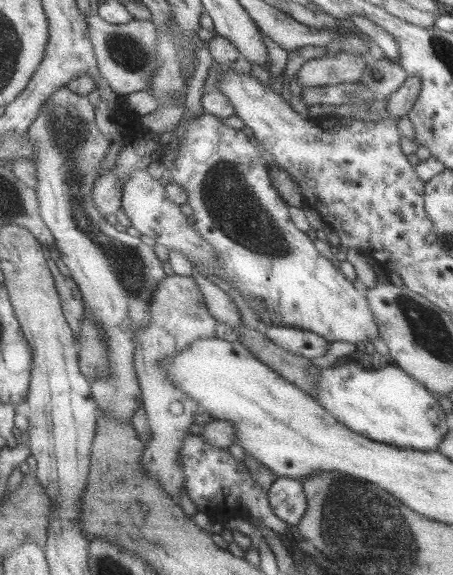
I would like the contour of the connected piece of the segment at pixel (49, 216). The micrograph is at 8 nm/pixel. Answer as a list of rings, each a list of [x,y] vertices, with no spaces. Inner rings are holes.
[[[64,86],[64,88],[61,88],[58,92],[52,95],[47,102],[44,102],[39,116],[33,122],[28,134],[30,139],[33,141],[33,146],[38,154],[38,157],[36,157],[35,160],[37,162],[38,178],[40,180],[40,183],[38,183],[37,196],[39,197],[38,205],[41,209],[42,219],[44,219],[44,222],[46,222],[46,224],[52,229],[57,242],[56,248],[60,249],[63,262],[68,268],[72,278],[74,278],[76,283],[80,285],[80,291],[82,291],[82,298],[84,301],[85,315],[92,317],[92,319],[96,319],[96,323],[104,329],[106,339],[109,340],[111,354],[108,356],[108,359],[112,361],[112,364],[110,364],[110,371],[112,371],[112,374],[110,374],[108,378],[102,378],[102,380],[92,382],[94,398],[96,399],[96,402],[98,402],[100,413],[112,414],[112,417],[116,417],[118,421],[133,421],[134,415],[136,415],[136,413],[138,413],[138,409],[140,409],[140,405],[145,405],[142,386],[139,382],[138,372],[136,372],[136,331],[138,331],[140,327],[144,327],[144,325],[150,321],[150,303],[152,303],[152,297],[154,297],[154,293],[156,293],[156,289],[158,289],[160,281],[167,277],[166,272],[164,272],[164,268],[162,268],[162,259],[160,259],[159,255],[156,254],[155,247],[152,245],[148,246],[146,242],[142,241],[142,238],[132,236],[132,234],[128,234],[126,231],[120,232],[118,228],[114,228],[114,225],[110,224],[110,222],[106,220],[106,216],[101,214],[100,208],[95,202],[94,188],[98,179],[98,170],[100,170],[102,160],[108,156],[108,152],[111,151],[111,147],[114,143],[103,134],[103,131],[100,130],[97,125],[94,104],[92,104],[86,96],[77,94],[70,90],[70,88],[67,88],[67,86]]]

